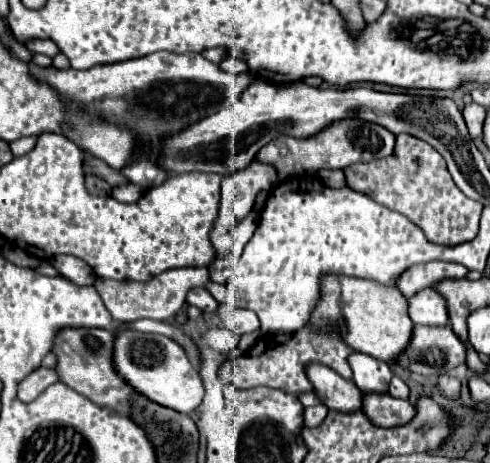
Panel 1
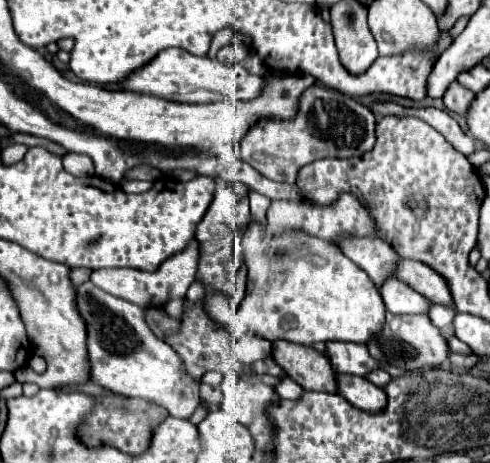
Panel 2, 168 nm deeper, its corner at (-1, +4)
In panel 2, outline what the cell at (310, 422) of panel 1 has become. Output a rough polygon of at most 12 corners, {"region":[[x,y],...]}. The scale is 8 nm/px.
{"region":[[283,375],[273,389],[283,399],[299,399],[303,391],[291,377]]}

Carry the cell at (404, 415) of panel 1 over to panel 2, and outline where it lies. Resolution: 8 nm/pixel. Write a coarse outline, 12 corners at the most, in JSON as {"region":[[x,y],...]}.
{"region":[[339,375],[337,393],[363,411],[381,411],[383,389],[365,377]]}

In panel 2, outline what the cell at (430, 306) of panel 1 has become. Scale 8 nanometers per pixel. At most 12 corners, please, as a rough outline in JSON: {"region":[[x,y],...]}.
{"region":[[397,279],[381,283],[391,313],[427,313],[427,299]]}

